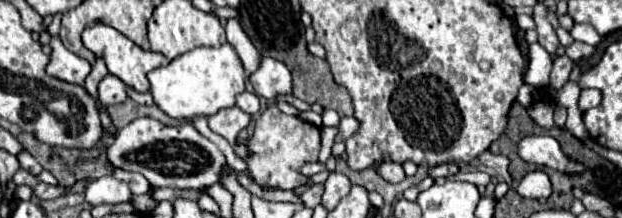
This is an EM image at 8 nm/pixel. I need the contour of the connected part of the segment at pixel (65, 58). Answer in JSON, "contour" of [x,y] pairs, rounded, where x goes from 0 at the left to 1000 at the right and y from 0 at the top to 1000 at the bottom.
{"contour":[[[90,73],[87,101],[77,119],[80,156],[84,156],[84,183],[80,183],[84,248],[80,248],[80,294],[74,303],[74,330],[77,330],[77,349],[87,349],[109,385],[135,385],[135,358],[145,339],[148,312],[135,266],[129,266],[103,220],[103,202],[93,174],[93,138],[90,138],[93,92],[96,92],[96,73]]]}

